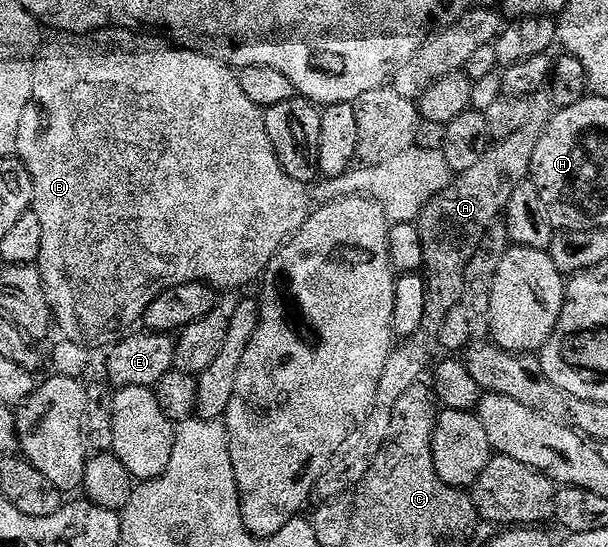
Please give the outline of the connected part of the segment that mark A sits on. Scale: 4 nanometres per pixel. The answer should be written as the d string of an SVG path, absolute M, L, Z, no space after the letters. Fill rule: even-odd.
M548 90L538 91L532 96L532 101L531 117L523 129L511 133L511 137L494 142L483 153L483 157L471 165L471 169L460 172L449 187L443 189L443 193L436 195L421 210L416 225L419 241L423 241L423 274L427 285L427 306L423 309L423 322L419 329L415 329L415 333L411 333L409 339L390 351L383 365L383 373L379 376L379 385L375 389L375 401L371 401L371 413L367 413L365 420L350 433L347 441L335 449L335 457L327 461L323 477L315 481L314 500L348 496L361 479L367 477L367 469L371 469L379 449L387 441L387 433L391 433L391 413L395 413L395 404L403 397L403 393L407 393L407 389L411 389L411 385L422 382L430 368L438 362L443 351L439 332L443 329L447 313L462 306L465 274L467 265L471 265L471 253L475 253L489 226L502 218L507 201L511 201L511 193L515 193L515 185L530 178L535 145L539 145L539 137L543 137L547 125L554 117L553 98L549 96Z

